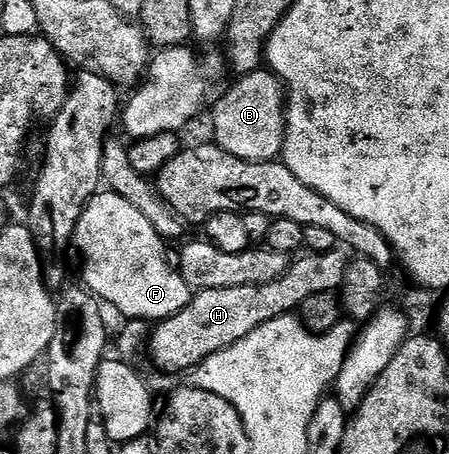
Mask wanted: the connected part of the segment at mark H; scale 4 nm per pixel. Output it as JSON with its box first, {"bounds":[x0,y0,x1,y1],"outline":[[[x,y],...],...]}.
{"bounds":[149,248,349,374],"outline":[[[339,248],[324,254],[307,252],[296,257],[288,265],[287,271],[269,284],[198,291],[181,312],[160,321],[154,327],[156,330],[150,331],[149,350],[151,346],[151,358],[156,368],[167,374],[194,371],[206,358],[213,356],[213,352],[221,352],[237,344],[237,340],[245,340],[245,336],[261,328],[261,324],[298,311],[309,296],[335,294],[347,275],[349,258],[346,256]]]}

